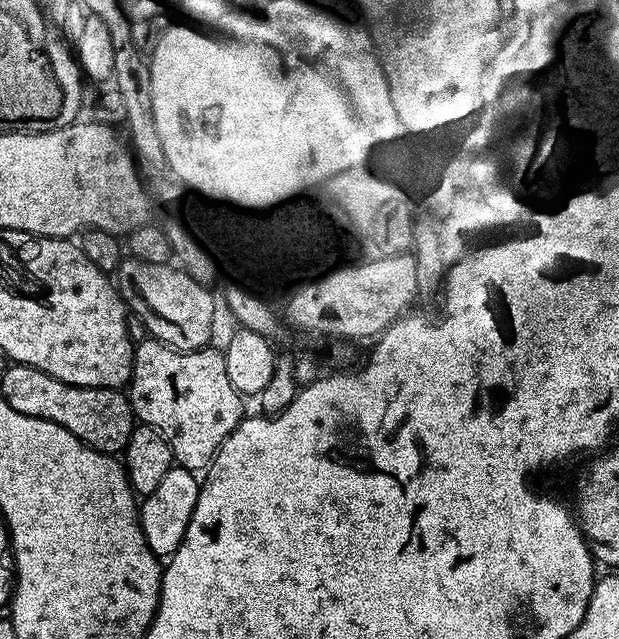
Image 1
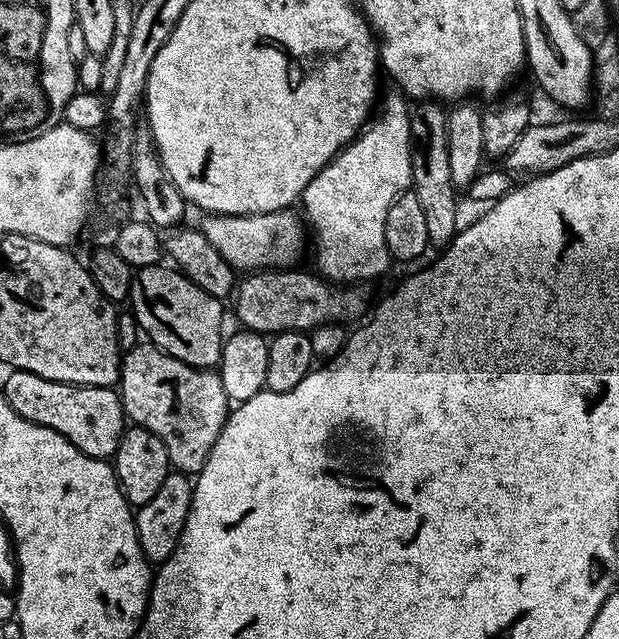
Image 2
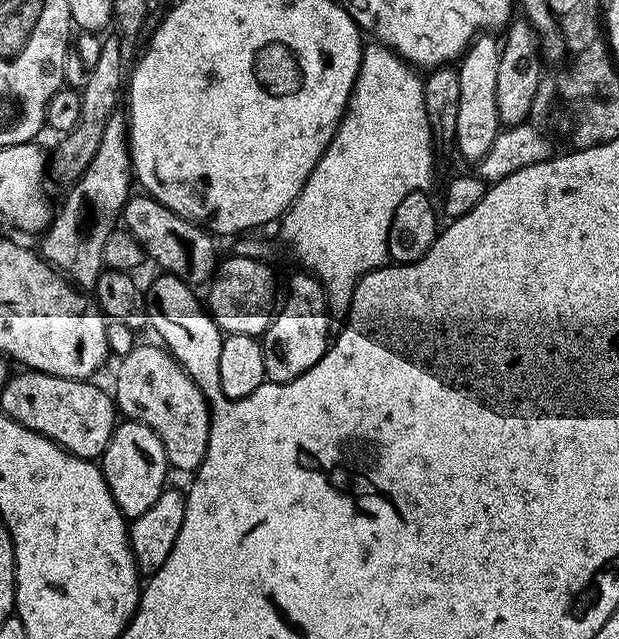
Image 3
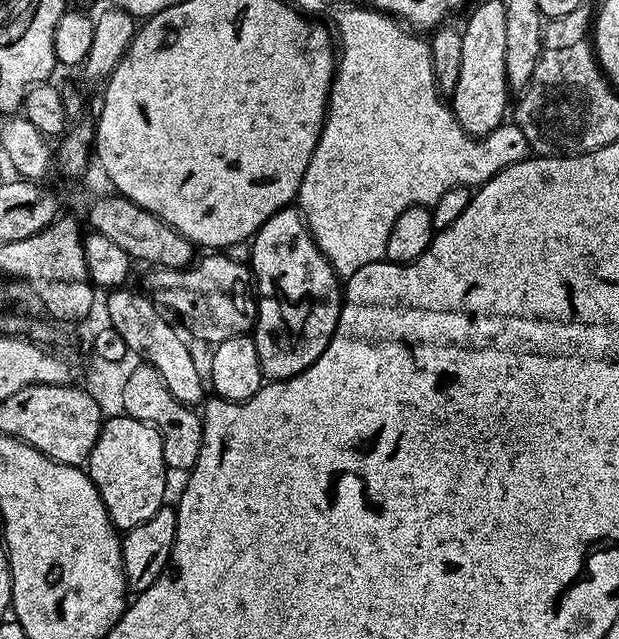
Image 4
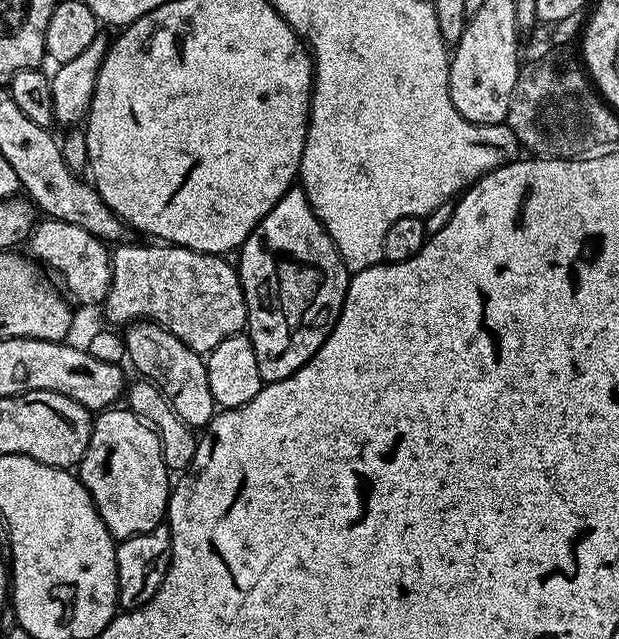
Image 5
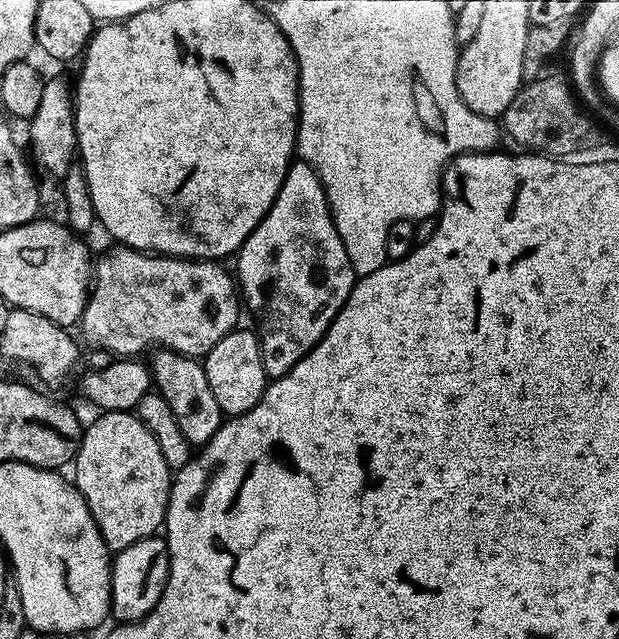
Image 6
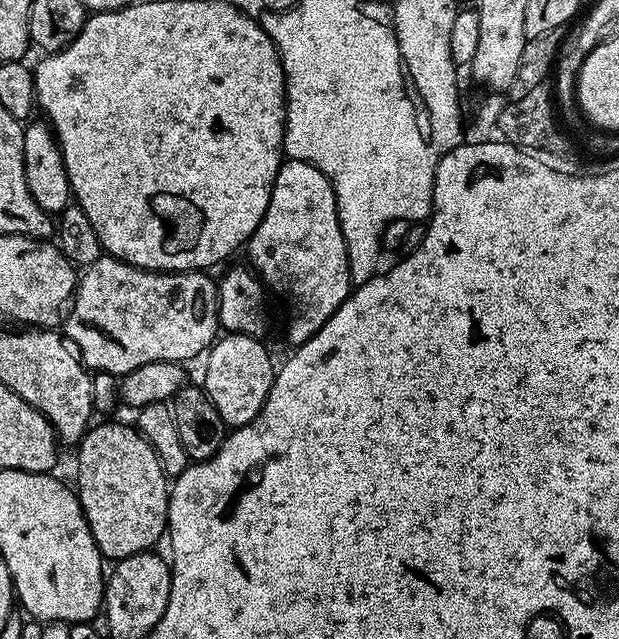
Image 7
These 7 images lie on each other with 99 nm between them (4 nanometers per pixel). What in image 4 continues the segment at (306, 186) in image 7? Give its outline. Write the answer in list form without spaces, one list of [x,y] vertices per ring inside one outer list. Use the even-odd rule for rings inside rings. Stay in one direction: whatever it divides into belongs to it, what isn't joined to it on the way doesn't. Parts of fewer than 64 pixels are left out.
[[[295,207],[281,208],[250,241],[256,294],[254,339],[258,362],[269,381],[289,380],[309,368],[326,350],[342,303],[342,280],[314,242]]]

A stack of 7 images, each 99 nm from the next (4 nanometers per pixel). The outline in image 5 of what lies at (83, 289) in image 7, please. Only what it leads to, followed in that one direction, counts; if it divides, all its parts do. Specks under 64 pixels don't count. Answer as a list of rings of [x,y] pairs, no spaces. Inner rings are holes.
[[[160,242],[128,243],[121,243],[111,249],[112,281],[102,305],[102,311],[105,318],[109,320],[107,322],[109,325],[127,326],[138,320],[152,320],[166,330],[170,330],[170,334],[182,338],[186,346],[190,346],[195,352],[201,354],[213,352],[218,342],[245,331],[248,307],[240,285],[240,274],[233,265],[231,268],[224,261],[227,259],[223,255],[165,246]]]

